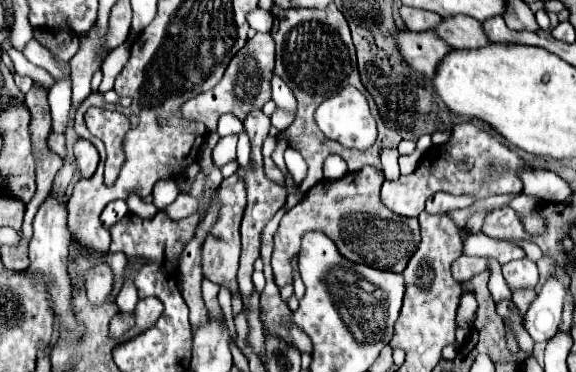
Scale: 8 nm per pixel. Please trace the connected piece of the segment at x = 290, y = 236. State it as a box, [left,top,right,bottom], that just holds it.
[273,167,419,287]

